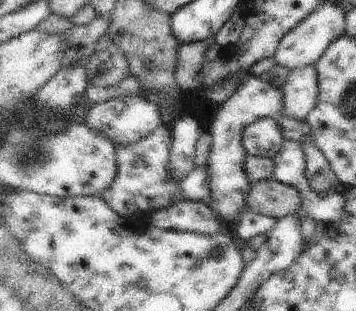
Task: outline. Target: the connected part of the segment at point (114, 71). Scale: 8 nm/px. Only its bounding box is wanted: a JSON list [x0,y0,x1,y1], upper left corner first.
[93,34,132,88]

